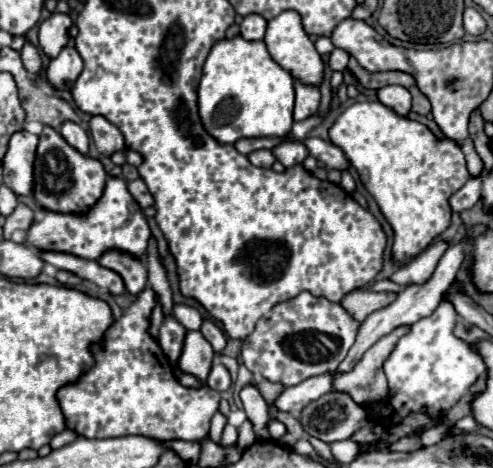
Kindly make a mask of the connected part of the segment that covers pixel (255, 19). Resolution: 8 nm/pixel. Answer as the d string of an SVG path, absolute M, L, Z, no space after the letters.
M248 14L244 18L244 22L240 24L240 34L246 40L260 40L260 38L264 38L264 30L266 30L266 20L260 14Z

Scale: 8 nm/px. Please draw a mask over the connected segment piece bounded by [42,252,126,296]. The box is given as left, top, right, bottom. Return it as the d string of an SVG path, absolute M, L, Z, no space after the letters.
M44 252L42 260L56 266L58 270L68 270L84 280L90 280L102 288L108 288L114 296L126 294L124 280L120 280L120 274L96 264L96 260L84 260L70 254L58 254L58 252Z

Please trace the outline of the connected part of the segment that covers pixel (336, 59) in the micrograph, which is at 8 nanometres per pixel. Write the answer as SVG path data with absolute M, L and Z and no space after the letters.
M334 48L334 52L330 54L330 60L328 60L328 66L332 68L332 70L346 70L346 66L348 66L348 54L344 52L344 50L340 50L340 48Z

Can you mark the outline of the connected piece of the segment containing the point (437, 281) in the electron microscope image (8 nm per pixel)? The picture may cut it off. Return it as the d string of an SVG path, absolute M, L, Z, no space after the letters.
M462 238L462 240L456 242L456 244L450 244L450 248L448 248L448 250L444 252L444 256L440 258L440 262L438 262L434 274L432 274L424 284L408 284L408 286L404 286L402 292L398 294L398 298L396 298L390 306L386 306L386 308L382 308L382 310L378 310L378 312L372 312L372 314L360 324L360 332L356 334L356 344L348 350L348 356L338 364L336 372L348 372L348 368L352 368L352 364L356 364L356 360L360 360L360 356L364 356L364 352L366 352L372 344L376 344L376 340L380 340L380 336L386 336L388 332L392 332L394 328L398 328L398 326L402 326L402 324L412 326L412 324L416 324L416 320L422 320L422 318L430 316L430 314L438 308L438 304L440 304L442 296L444 296L444 290L448 290L448 286L450 286L452 280L456 278L456 272L460 270L462 262L464 262L464 252L466 252L468 244L470 244L470 242L468 242L466 238Z

